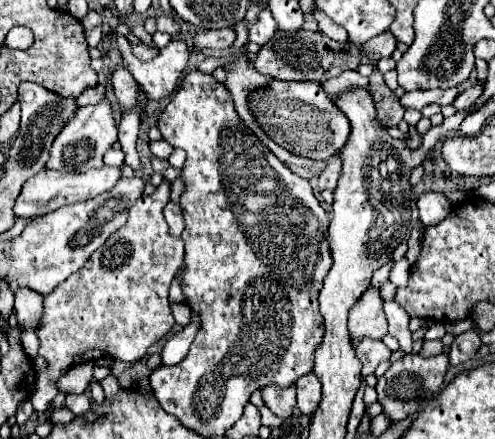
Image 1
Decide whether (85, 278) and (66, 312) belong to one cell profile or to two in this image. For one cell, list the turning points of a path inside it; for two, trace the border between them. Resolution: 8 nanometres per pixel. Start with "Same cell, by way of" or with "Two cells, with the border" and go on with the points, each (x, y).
Same cell, by way of (79, 295)

